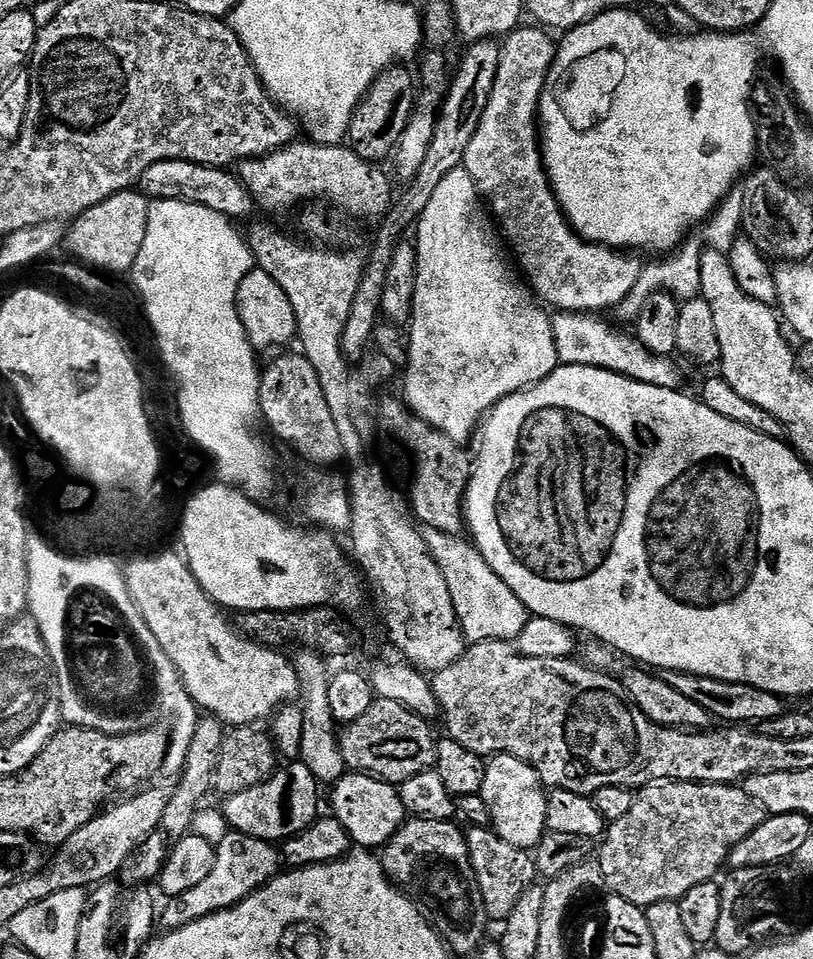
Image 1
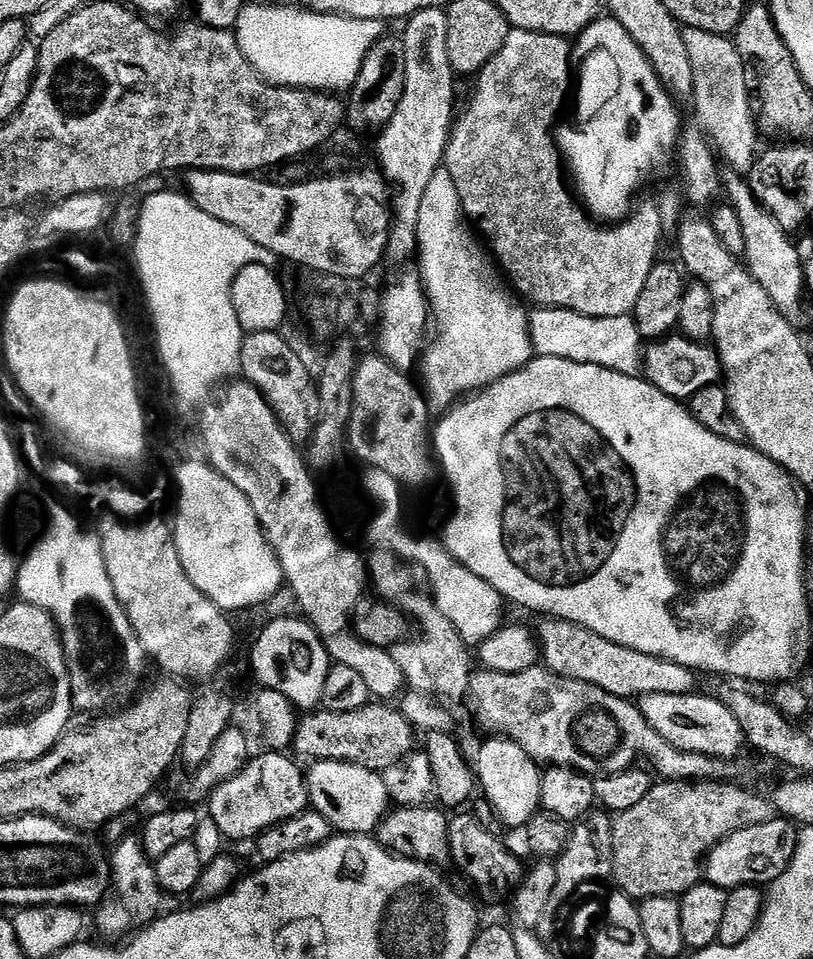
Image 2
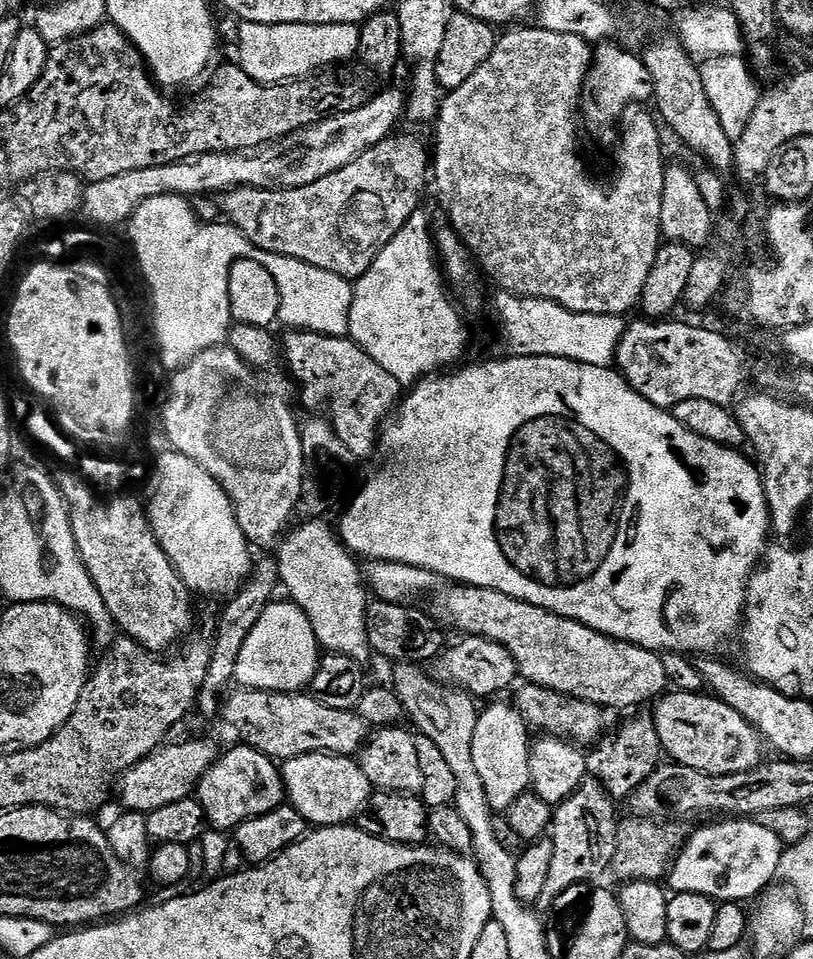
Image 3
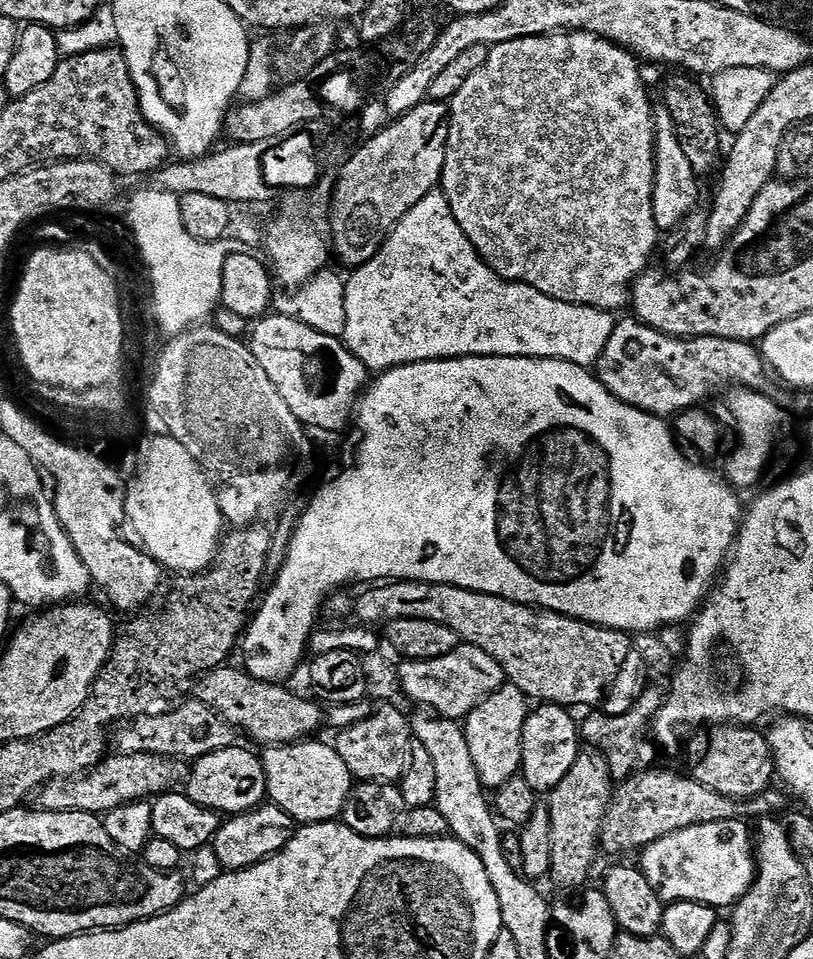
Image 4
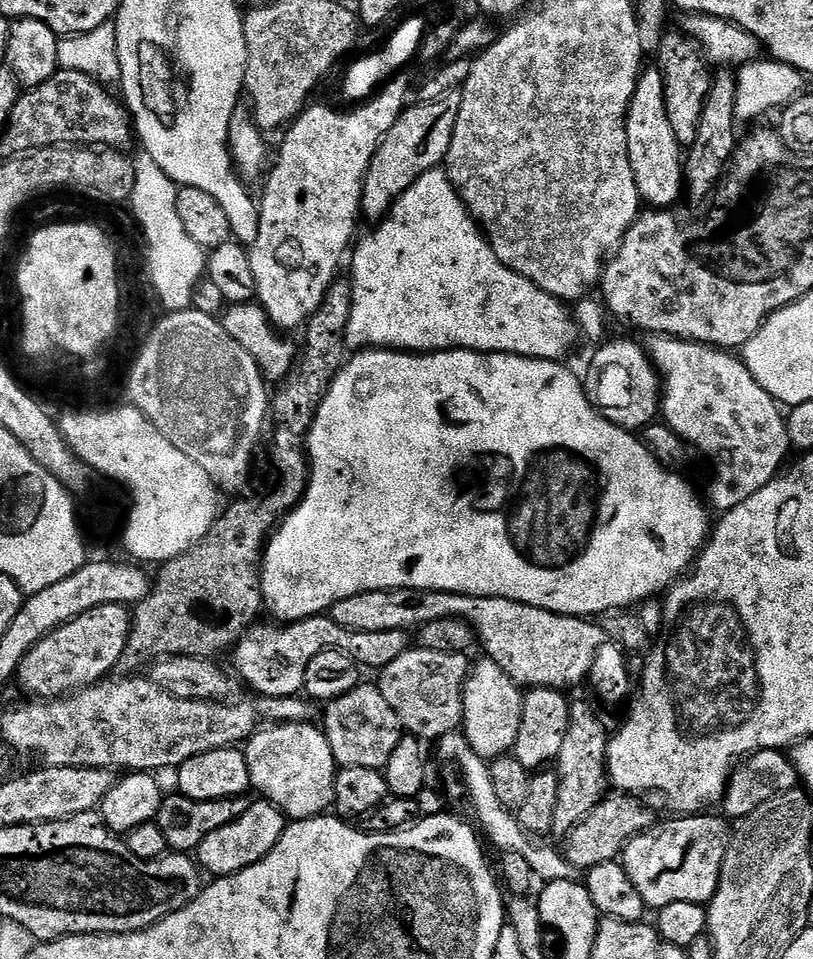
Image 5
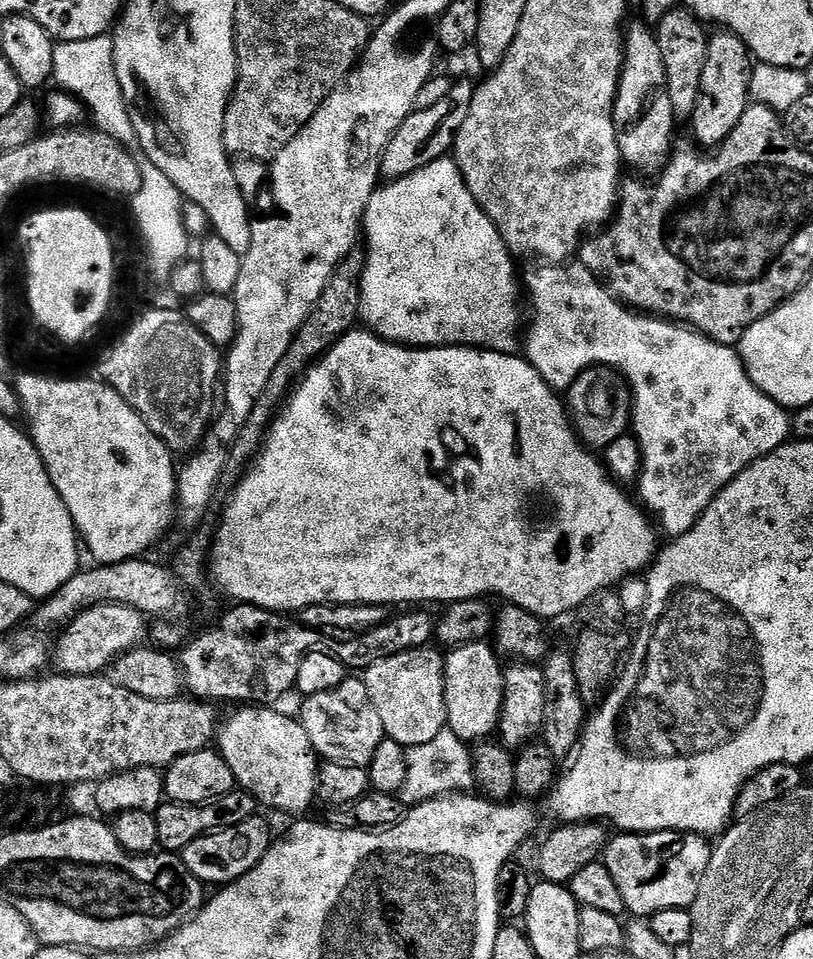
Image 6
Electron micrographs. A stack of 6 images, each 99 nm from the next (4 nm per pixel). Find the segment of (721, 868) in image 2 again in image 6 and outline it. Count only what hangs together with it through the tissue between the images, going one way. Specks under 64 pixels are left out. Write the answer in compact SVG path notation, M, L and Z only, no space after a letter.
M641 832L639 834L616 834L608 841L608 847L602 853L602 862L610 870L610 874L614 877L614 882L618 885L618 890L622 893L624 907L633 917L650 918L656 912L662 910L670 910L671 908L687 908L691 909L694 898L698 894L698 886L702 882L702 878L706 874L706 866L710 866L710 858L712 857L713 845L709 843L705 837L695 836L693 832Z

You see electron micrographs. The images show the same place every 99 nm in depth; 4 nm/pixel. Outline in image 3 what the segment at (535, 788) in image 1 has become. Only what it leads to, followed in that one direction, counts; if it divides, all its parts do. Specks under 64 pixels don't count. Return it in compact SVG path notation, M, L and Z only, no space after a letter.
M500 702L489 703L492 705L480 712L478 722L474 726L474 767L482 778L482 786L486 790L486 798L490 802L493 813L504 814L507 813L510 806L514 806L514 802L522 793L529 791L532 783L530 778L532 750L530 747L530 729L525 724L524 719L520 717L520 711L511 703L496 703Z

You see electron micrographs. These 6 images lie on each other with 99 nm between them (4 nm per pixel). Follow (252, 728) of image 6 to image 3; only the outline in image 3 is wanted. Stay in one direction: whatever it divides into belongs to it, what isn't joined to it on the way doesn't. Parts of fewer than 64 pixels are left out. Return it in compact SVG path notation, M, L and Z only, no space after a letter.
M311 752L283 761L282 771L287 799L312 826L344 826L355 821L374 791L359 763L350 756Z

